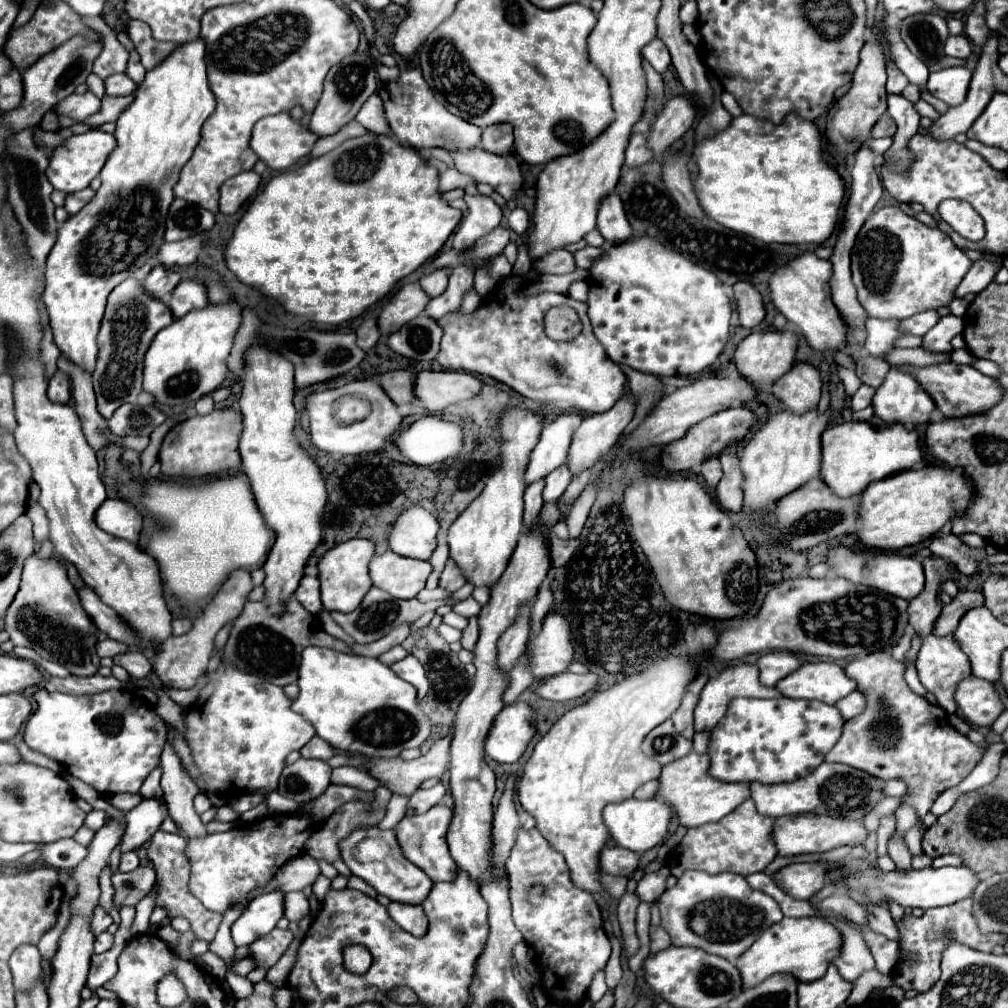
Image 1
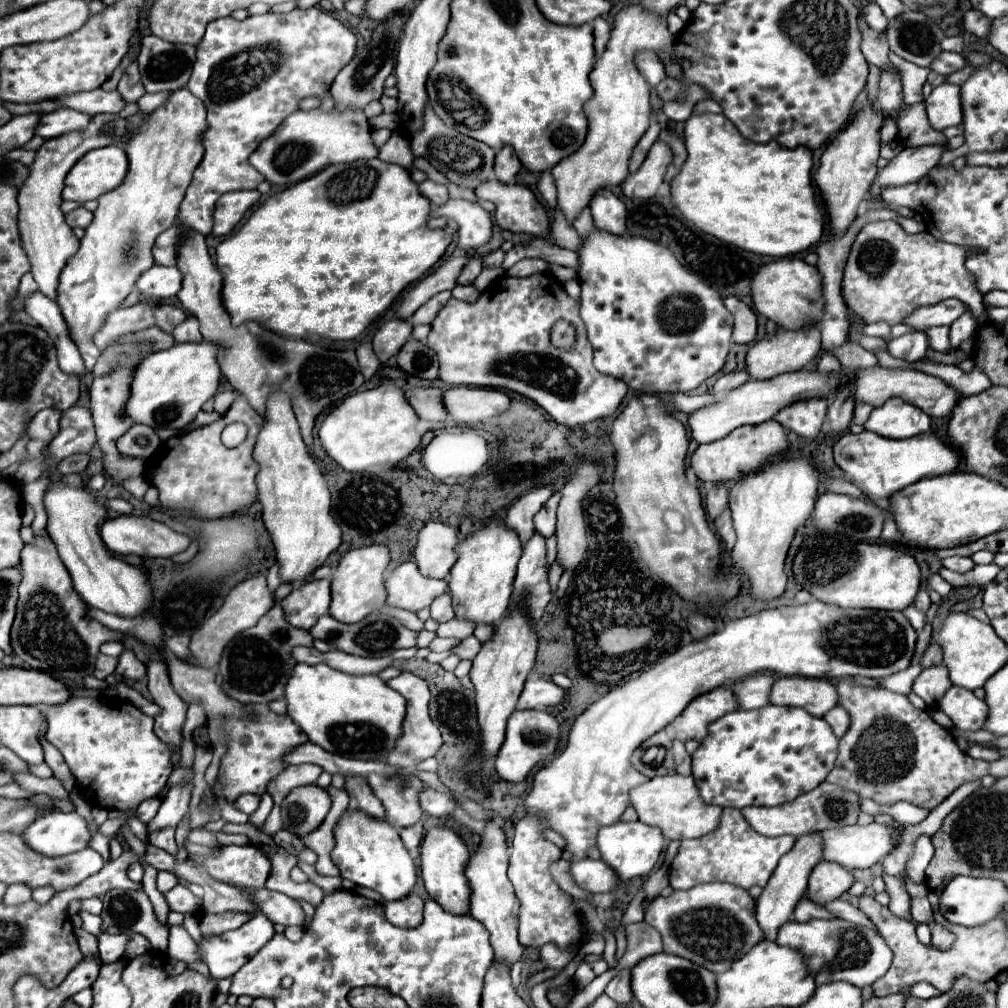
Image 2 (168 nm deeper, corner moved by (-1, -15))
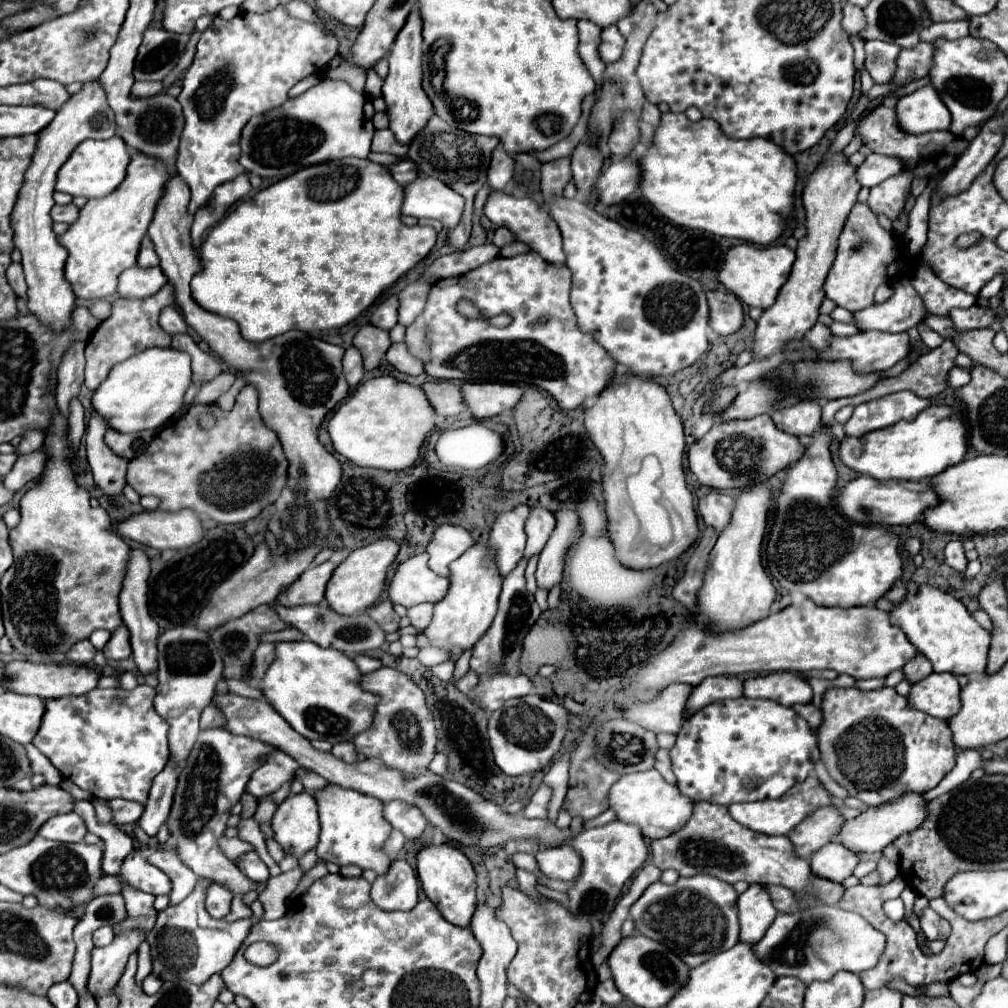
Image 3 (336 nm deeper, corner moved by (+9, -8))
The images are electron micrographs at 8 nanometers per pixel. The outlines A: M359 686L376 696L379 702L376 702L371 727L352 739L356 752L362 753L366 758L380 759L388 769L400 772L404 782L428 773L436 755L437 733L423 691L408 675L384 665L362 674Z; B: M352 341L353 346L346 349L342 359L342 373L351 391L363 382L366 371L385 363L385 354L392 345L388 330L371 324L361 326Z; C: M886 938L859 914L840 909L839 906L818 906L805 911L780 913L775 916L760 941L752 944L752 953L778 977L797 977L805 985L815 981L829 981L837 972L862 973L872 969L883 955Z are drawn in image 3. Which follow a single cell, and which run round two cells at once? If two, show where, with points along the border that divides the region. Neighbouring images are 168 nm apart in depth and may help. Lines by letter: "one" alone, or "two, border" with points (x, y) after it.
A: one
B: two, border (353, 346), (361, 355), (365, 372)
C: one

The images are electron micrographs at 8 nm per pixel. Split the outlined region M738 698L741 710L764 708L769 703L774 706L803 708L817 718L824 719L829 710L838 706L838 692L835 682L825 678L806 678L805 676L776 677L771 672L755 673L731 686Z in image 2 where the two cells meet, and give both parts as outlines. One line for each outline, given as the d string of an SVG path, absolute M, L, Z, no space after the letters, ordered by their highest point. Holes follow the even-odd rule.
M771 672L755 673L731 686L741 710L756 710L770 703L769 696L777 677Z
M785 676L777 677L769 700L774 706L803 708L809 714L824 719L829 710L838 706L838 692L833 680Z

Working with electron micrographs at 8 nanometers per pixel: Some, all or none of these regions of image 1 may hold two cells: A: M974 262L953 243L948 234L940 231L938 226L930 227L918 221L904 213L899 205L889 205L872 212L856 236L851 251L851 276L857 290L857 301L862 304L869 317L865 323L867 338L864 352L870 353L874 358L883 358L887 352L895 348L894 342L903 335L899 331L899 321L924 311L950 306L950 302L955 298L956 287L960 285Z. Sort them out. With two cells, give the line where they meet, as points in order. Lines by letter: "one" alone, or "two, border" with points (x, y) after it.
A: two, border (869, 318), (879, 317), (899, 320)

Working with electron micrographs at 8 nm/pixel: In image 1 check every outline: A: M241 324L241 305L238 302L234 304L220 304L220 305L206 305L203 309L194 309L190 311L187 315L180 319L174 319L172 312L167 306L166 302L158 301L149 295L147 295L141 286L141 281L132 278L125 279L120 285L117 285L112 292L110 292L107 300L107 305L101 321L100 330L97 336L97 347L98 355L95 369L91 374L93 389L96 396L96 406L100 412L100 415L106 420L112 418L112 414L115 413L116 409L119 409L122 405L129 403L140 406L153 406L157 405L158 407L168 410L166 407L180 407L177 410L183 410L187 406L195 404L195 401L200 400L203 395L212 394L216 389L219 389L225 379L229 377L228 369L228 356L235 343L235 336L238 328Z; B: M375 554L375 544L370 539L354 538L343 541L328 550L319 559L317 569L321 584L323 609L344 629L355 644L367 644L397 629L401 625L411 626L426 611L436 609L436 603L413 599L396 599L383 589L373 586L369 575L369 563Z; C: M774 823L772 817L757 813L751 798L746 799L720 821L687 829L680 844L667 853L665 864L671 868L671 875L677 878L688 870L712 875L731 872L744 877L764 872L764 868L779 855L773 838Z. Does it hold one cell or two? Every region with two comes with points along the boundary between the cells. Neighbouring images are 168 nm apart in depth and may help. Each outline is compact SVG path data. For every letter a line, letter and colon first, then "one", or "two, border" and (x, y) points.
A: two, border (175, 320), (164, 326), (153, 337), (143, 356), (142, 388), (151, 396), (155, 404)
B: two, border (373, 586), (352, 610), (347, 612), (332, 610), (330, 612)
C: one

